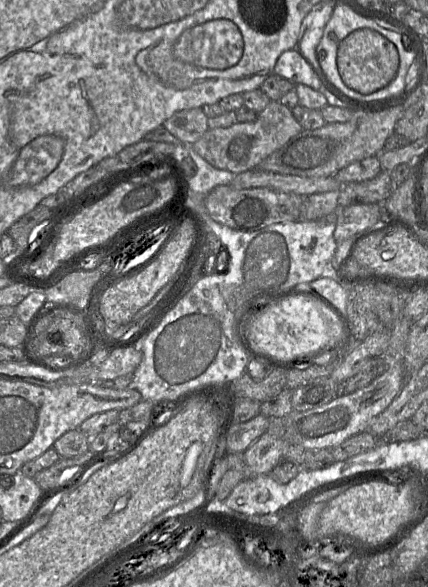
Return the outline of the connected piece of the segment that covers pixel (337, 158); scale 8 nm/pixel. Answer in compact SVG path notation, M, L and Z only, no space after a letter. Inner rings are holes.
M405 106L376 112L354 112L345 122L325 123L313 130L302 130L281 148L264 159L256 168L286 175L301 177L334 176L349 164L371 156L379 156L386 139L394 133Z

